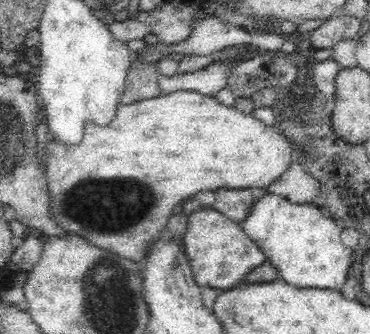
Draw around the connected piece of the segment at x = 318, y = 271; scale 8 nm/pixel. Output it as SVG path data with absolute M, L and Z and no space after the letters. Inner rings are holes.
M266 194L253 201L241 226L247 237L267 256L281 281L301 288L341 292L353 261L353 249L341 242L342 227L337 221L325 217L314 204L297 204L284 197Z

